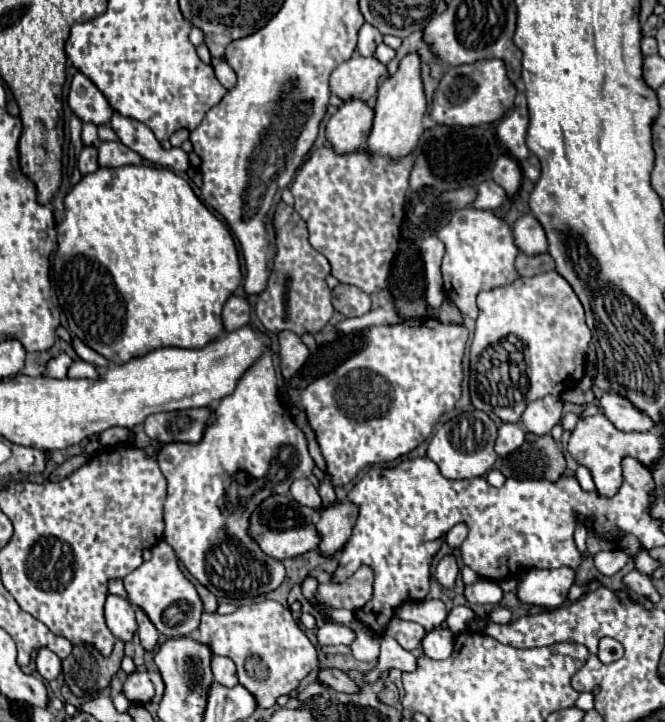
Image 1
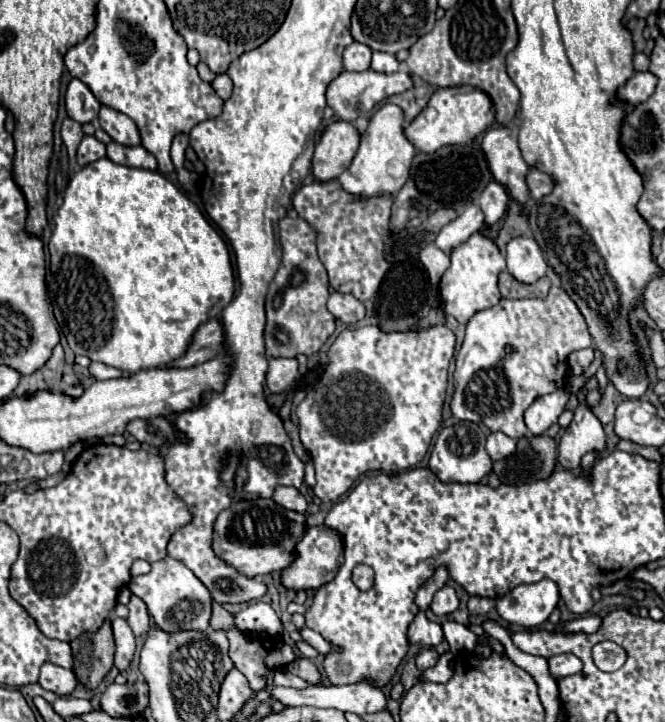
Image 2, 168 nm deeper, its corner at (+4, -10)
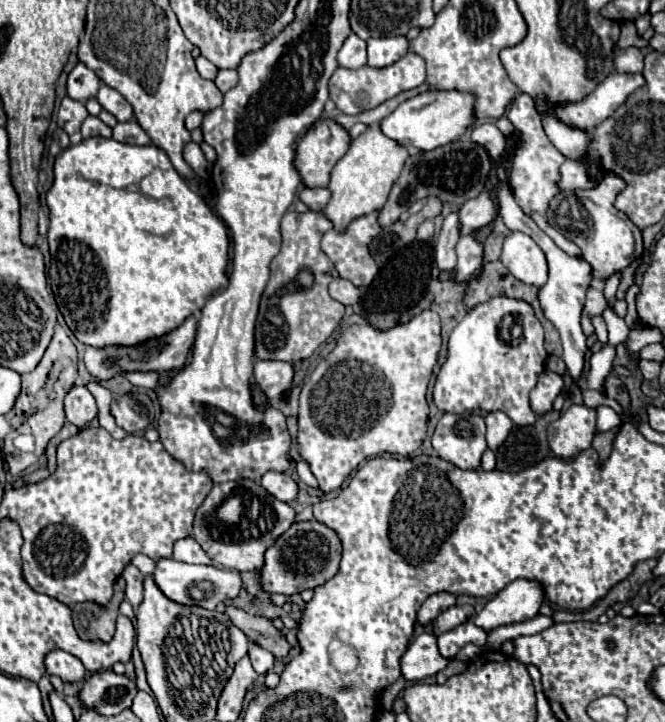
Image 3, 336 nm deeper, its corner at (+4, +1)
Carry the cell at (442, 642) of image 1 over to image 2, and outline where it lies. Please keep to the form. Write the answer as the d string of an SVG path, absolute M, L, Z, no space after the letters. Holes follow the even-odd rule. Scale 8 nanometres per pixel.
M425 648L425 650L421 650L421 652L417 654L415 662L417 662L417 668L419 668L419 670L427 670L427 668L431 668L431 666L437 662L437 650L433 650L433 648Z

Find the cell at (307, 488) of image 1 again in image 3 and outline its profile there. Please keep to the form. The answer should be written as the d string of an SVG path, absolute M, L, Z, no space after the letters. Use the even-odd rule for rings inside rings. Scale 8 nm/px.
M279 471L265 473L263 479L261 479L261 485L273 497L277 497L279 501L287 501L287 503L291 503L297 497L297 493L299 493L299 487L297 487L295 479L289 477L287 473L279 473Z

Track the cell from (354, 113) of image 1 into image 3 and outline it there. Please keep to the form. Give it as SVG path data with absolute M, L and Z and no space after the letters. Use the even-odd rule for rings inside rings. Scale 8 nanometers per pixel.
M319 119L297 147L295 167L307 187L327 187L329 173L347 153L349 133L333 119Z

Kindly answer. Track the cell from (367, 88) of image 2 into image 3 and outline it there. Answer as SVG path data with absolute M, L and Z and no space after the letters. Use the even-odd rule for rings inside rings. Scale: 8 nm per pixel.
M407 53L403 59L389 67L373 69L373 67L361 67L361 69L345 69L339 67L331 79L329 79L329 97L335 101L335 105L347 113L347 115L357 115L361 111L373 109L379 103L395 97L401 91L413 89L425 81L425 61L417 53Z

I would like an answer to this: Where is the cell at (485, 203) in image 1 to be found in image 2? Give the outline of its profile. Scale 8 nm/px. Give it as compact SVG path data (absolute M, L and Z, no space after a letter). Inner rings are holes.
M471 204L469 208L463 210L463 214L459 214L453 222L441 228L435 242L449 256L451 250L455 250L459 244L463 244L471 234L479 232L481 228L483 228L481 210L477 208L477 204Z

